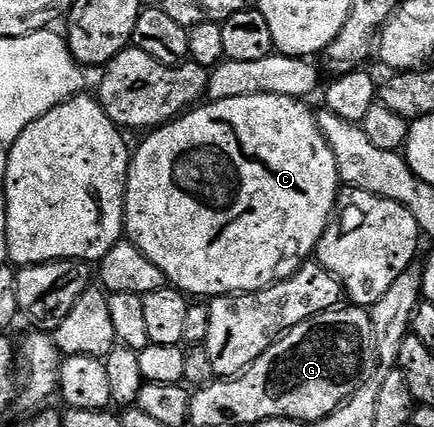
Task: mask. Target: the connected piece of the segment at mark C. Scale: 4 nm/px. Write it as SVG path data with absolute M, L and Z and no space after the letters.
M245 95L241 99L221 99L200 104L178 119L168 121L166 125L160 125L158 129L144 136L147 138L140 143L139 150L134 150L131 168L127 170L127 195L123 202L125 233L149 260L157 263L157 267L167 276L168 282L174 288L195 299L256 293L258 289L266 289L280 276L279 268L282 267L283 261L298 262L314 254L327 222L335 212L335 200L339 198L341 182L337 171L337 159L329 143L321 135L316 114L311 114L307 104L306 100L285 95Z

